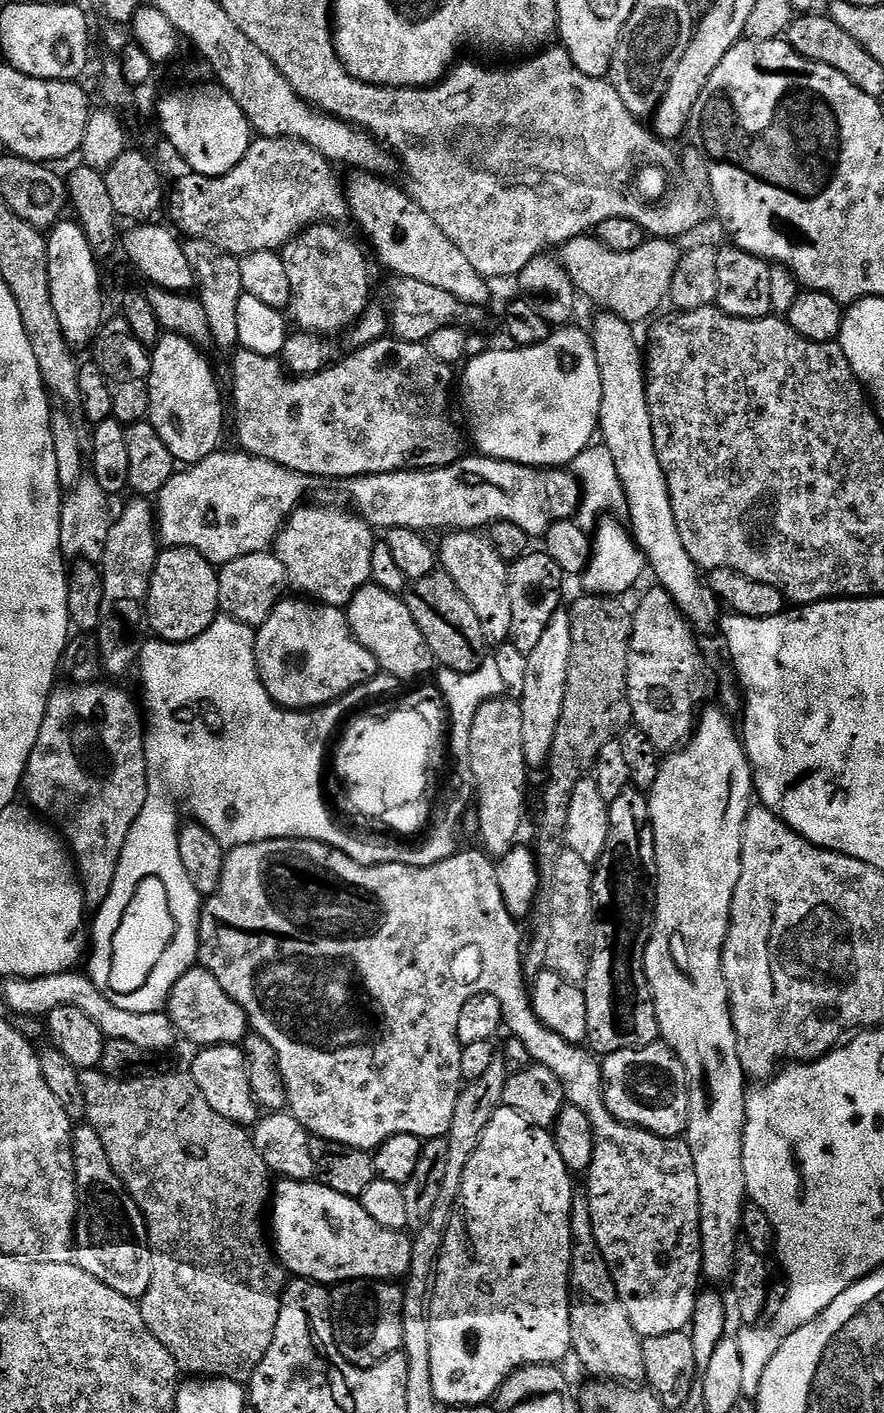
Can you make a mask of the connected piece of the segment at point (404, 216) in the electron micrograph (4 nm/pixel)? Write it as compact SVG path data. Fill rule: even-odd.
M363 170L353 171L351 175L352 177L346 180L346 195L351 219L353 221L356 219L357 226L364 231L365 238L372 243L372 248L376 251L382 267L389 268L392 276L418 278L418 282L438 286L438 290L447 290L462 302L484 306L492 296L491 290L488 289L491 288L489 281L480 276L478 270L474 270L474 266L470 266L466 254L462 254L462 250L458 250L458 246L454 246L454 242L450 242L450 238L442 234L438 222L434 222L434 218L430 218L430 214L426 214L426 210L422 210L422 206L418 206L418 202L412 199L403 187L395 188L394 185L384 181L387 179Z

